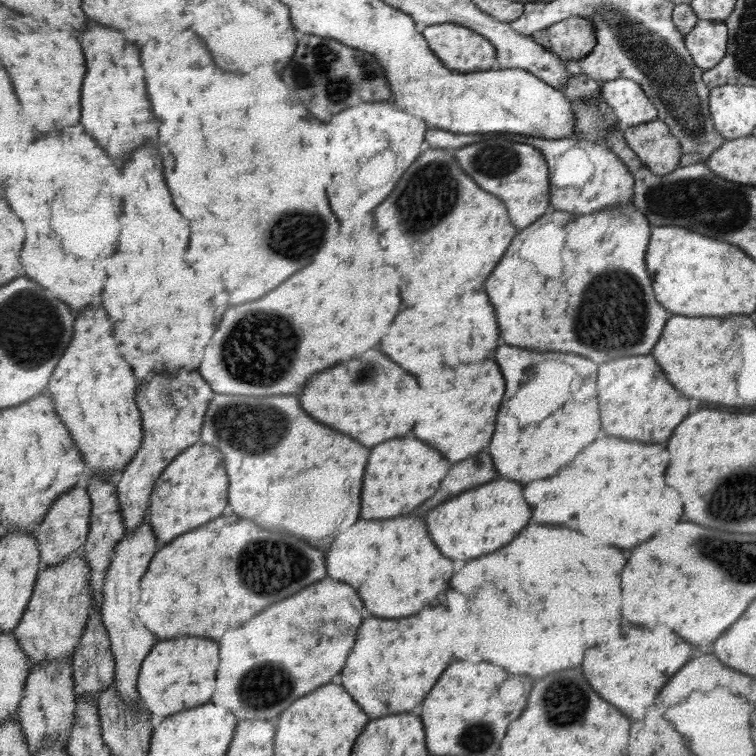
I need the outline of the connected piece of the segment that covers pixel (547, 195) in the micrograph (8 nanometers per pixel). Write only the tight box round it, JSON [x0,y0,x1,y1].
[453,142,551,228]

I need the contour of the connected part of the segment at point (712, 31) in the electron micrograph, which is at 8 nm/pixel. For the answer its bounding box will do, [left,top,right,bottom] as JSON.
[683,20,726,69]

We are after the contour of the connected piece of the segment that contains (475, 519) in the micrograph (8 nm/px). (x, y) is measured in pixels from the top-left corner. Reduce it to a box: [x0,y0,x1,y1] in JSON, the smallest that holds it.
[429,480,531,560]

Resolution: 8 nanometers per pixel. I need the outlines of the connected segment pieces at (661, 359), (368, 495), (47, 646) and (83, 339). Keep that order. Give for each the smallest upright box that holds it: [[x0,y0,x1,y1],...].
[[651,314,741,406],[361,438,453,520],[13,547,93,667],[48,306,144,475]]

